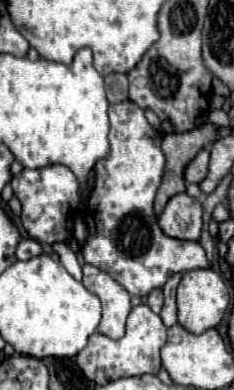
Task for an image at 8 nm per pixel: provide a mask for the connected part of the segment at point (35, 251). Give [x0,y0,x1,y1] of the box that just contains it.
[16,238,42,260]

